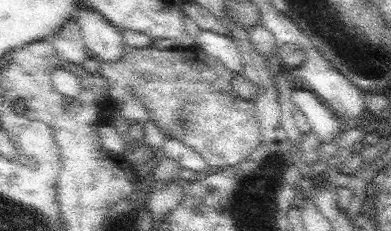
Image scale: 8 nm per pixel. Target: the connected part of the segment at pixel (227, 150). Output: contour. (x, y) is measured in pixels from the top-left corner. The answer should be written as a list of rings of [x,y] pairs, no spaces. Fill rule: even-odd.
[[[197,44],[189,48],[176,45],[163,50],[152,45],[137,48],[135,52],[123,56],[119,62],[102,62],[99,70],[103,77],[109,79],[111,105],[119,110],[129,95],[137,95],[145,103],[149,119],[159,125],[165,138],[175,138],[193,147],[208,164],[209,174],[241,164],[261,143],[261,128],[255,117],[255,102],[242,99],[231,84],[236,73],[217,58],[205,54]]]

